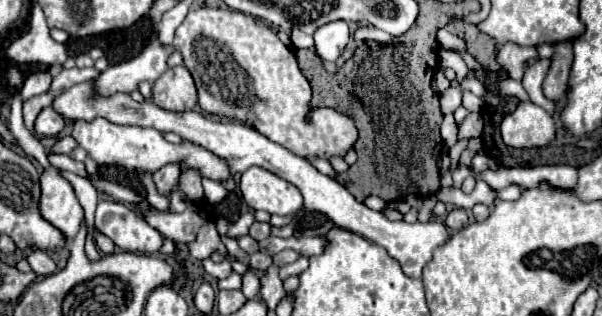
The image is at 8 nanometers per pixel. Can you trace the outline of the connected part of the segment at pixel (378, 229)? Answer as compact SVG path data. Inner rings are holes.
M81 82L71 86L65 94L61 94L55 102L53 108L71 120L87 120L91 122L93 118L101 116L107 118L109 122L115 124L133 124L133 126L149 126L159 130L161 134L167 132L175 132L179 134L182 140L193 140L193 144L201 144L201 148L209 148L209 152L213 152L215 156L221 156L221 160L225 160L229 164L229 170L233 172L233 176L245 172L251 166L261 166L277 176L281 176L283 180L291 182L293 186L299 188L299 192L303 194L305 200L305 212L321 212L325 216L329 216L339 228L351 230L355 234L361 234L363 238L383 246L389 256L393 256L403 272L411 278L421 278L421 270L423 266L433 258L433 250L439 248L445 240L447 240L447 228L441 222L391 222L389 218L385 218L383 212L371 210L367 208L363 202L359 202L345 186L341 186L337 180L321 174L313 164L309 164L305 158L289 152L285 146L275 144L273 140L269 140L267 136L261 136L255 128L243 126L243 124L231 124L231 122L215 122L209 120L207 116L199 114L199 112L169 112L163 110L159 106L155 106L153 102L135 102L131 96L125 94L115 94L109 98L95 98L93 96L93 88L91 82Z

